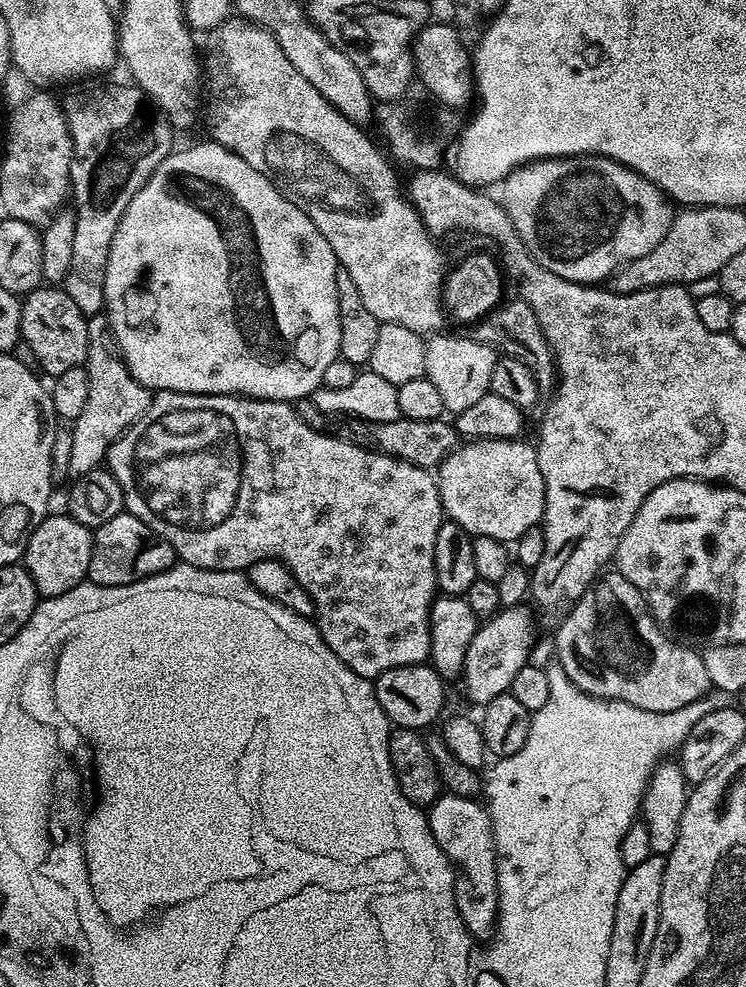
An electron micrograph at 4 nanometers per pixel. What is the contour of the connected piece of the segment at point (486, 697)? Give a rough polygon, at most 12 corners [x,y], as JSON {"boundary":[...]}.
{"boundary":[[522,606],[477,627],[460,675],[486,705],[529,661],[532,622]]}

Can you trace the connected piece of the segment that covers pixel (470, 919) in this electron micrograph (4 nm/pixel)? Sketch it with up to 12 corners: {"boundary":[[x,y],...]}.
{"boundary":[[441,794],[426,815],[458,873],[472,938],[498,928],[500,879],[487,807]]}

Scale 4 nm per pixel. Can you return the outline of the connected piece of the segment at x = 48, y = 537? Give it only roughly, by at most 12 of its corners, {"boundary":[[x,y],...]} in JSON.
{"boundary":[[49,514],[22,557],[41,597],[88,580],[93,529]]}

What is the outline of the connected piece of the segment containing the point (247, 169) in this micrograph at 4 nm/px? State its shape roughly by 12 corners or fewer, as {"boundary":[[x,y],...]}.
{"boundary":[[221,144],[134,194],[104,307],[156,392],[303,401],[318,226]]}

